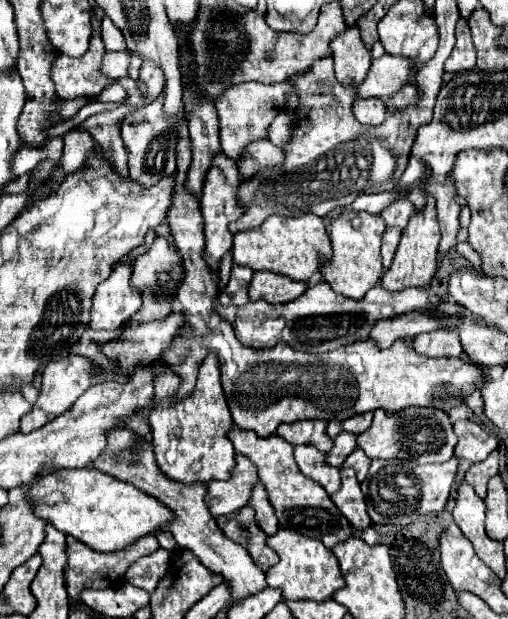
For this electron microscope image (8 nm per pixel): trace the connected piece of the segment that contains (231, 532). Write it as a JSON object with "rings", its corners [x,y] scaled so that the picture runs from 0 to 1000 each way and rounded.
{"rings":[[[480,817],[476,824],[453,834],[433,834],[425,843],[453,872],[488,889],[500,911],[516,924],[524,924],[531,914],[547,908],[547,895],[524,882],[524,863],[508,853],[500,840],[500,824],[492,817]]]}

